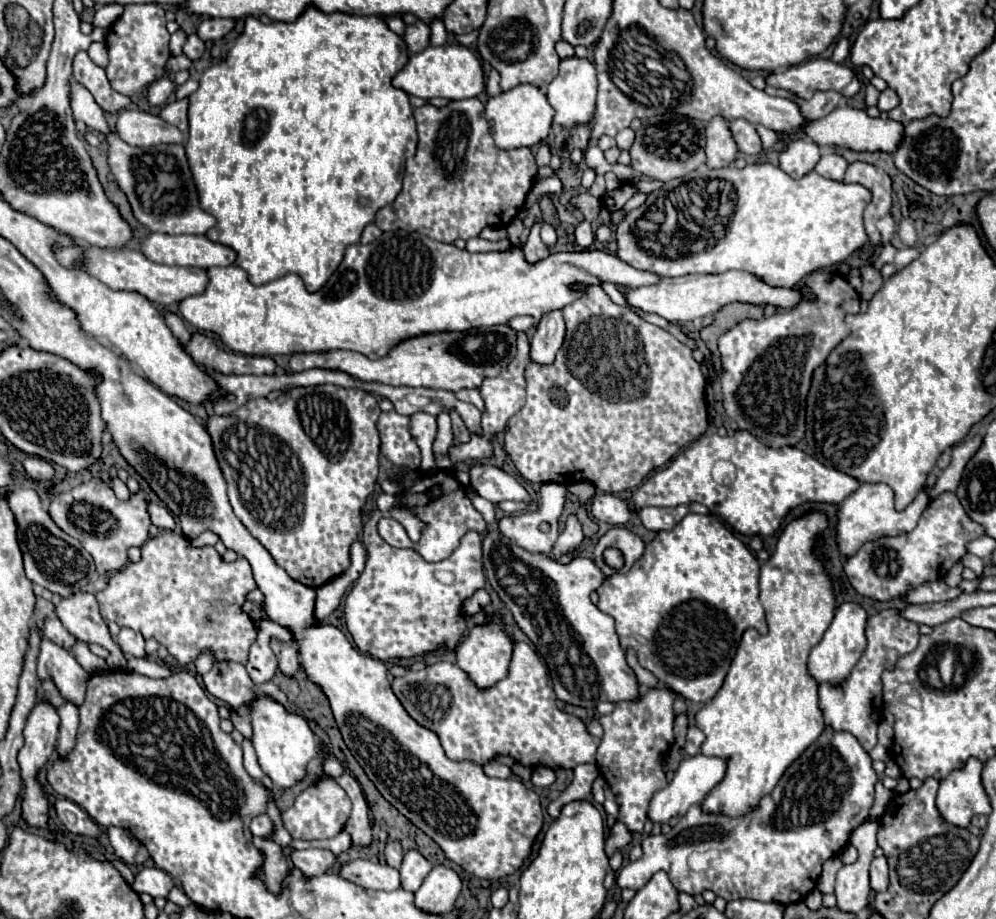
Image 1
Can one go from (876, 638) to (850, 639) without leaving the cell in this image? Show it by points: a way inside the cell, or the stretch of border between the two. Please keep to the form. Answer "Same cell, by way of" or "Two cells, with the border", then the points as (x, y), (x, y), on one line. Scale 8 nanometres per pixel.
Two cells, with the border (847, 679), (851, 675), (855, 664), (859, 661), (860, 655), (863, 654), (864, 647), (867, 645), (864, 631), (870, 614)

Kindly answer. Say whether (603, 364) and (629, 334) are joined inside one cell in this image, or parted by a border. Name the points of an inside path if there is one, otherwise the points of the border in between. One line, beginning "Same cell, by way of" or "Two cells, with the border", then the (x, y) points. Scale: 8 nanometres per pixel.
Same cell, by way of (622, 346)

